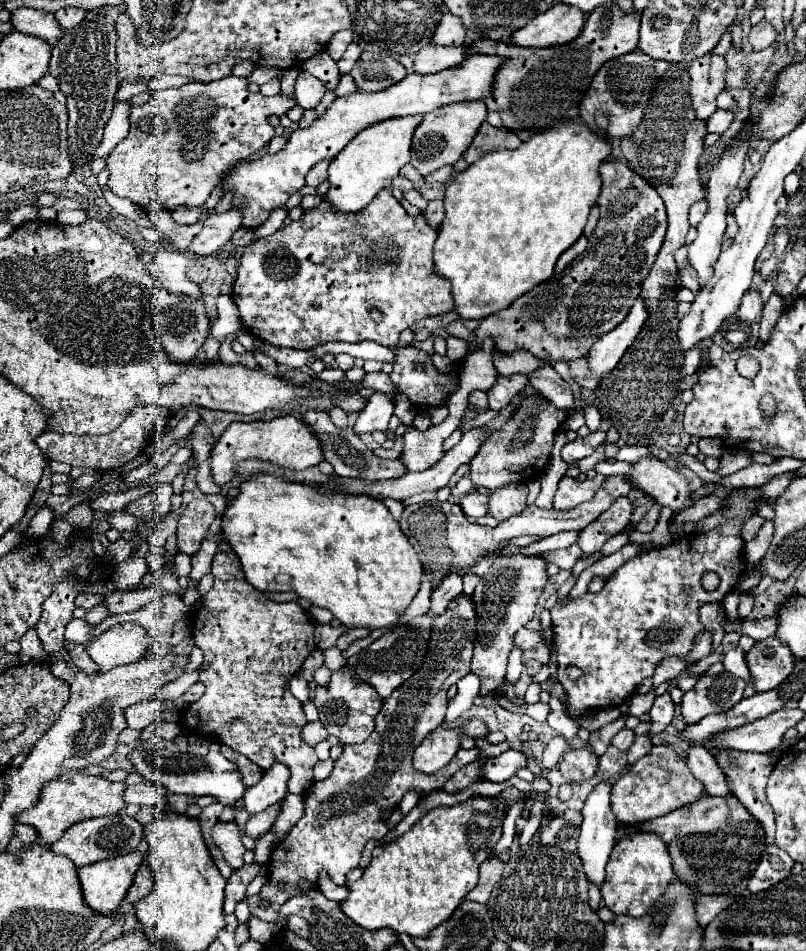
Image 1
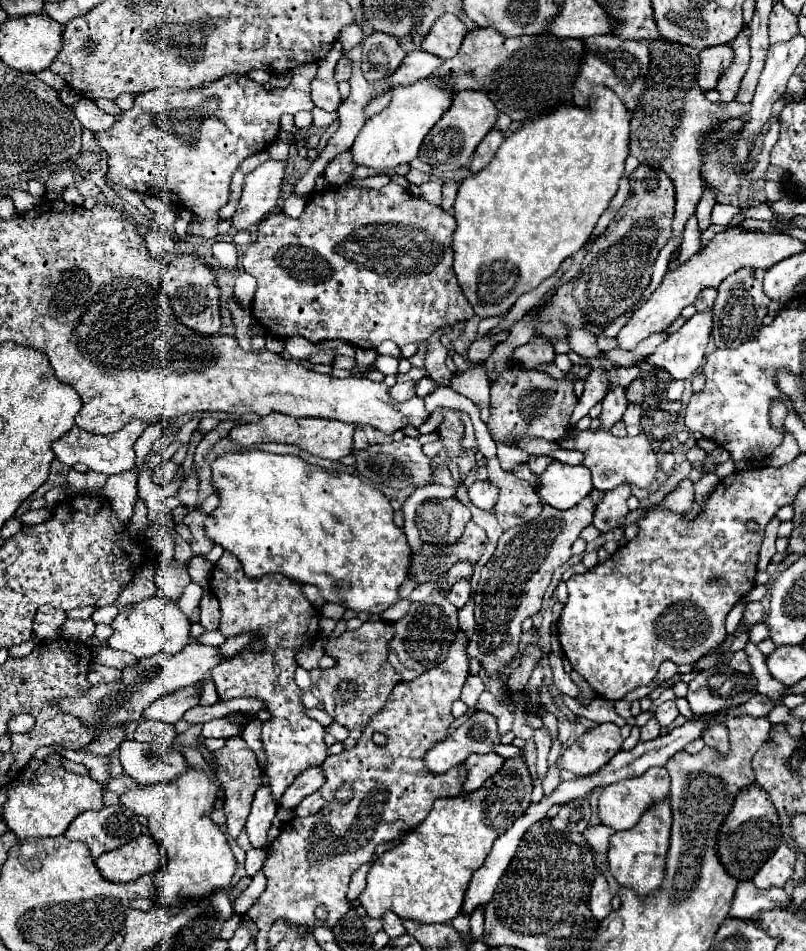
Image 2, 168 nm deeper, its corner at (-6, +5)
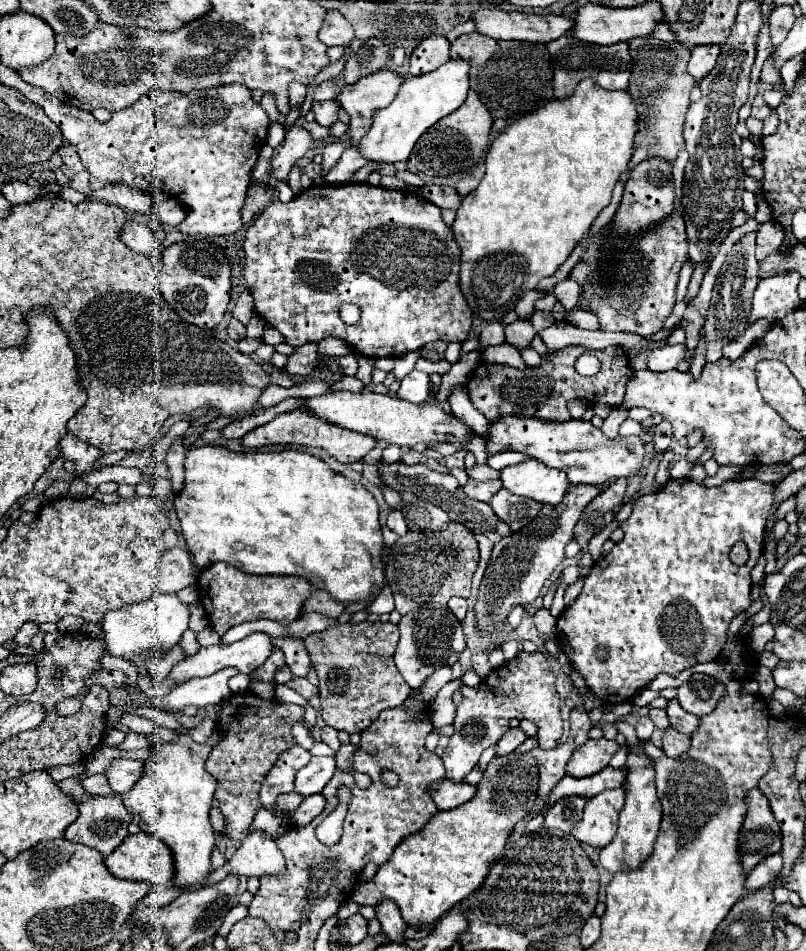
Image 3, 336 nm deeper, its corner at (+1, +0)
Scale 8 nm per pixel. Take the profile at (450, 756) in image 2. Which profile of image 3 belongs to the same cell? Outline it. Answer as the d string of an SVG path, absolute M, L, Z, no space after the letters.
M522 651L510 663L502 665L500 669L494 669L480 683L478 689L462 687L462 693L464 693L464 699L458 705L458 713L454 719L456 731L450 737L450 743L442 755L446 777L454 783L462 781L470 773L470 769L478 763L482 751L488 745L494 745L504 735L504 731L508 729L508 721L514 717L530 719L532 723L536 723L542 749L554 749L562 739L564 729L562 729L562 717L560 717L560 697L554 689L554 675L542 653Z

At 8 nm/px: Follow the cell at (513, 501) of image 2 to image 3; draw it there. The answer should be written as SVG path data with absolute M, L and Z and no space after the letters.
M500 489L492 501L490 501L494 513L506 521L506 525L512 529L512 531L518 531L522 527L526 527L534 517L536 513L540 511L540 503L538 501L530 501L526 497L520 497L520 495L514 495L510 493L508 489Z

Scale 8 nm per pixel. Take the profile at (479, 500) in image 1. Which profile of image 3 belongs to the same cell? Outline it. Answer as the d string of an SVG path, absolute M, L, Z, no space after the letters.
M468 479L468 483L462 487L464 493L476 501L484 501L484 503L490 503L492 495L498 493L502 489L502 481L496 479L496 481L486 481L486 483L480 483L480 481L474 481L474 479Z

